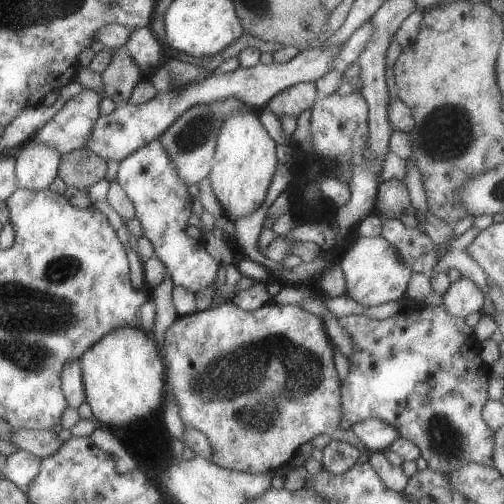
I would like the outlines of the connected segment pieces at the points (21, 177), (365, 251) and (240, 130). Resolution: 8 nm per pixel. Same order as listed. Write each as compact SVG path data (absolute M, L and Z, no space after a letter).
M26 143L16 158L16 176L21 189L46 190L58 176L62 155L48 144Z
M382 235L377 237L358 236L340 262L346 279L346 296L360 302L366 308L405 298L410 276L414 273L410 264L402 260L396 248Z
M243 110L224 120L218 132L214 160L209 177L224 215L234 221L252 216L265 200L278 166L276 142L262 125L259 111Z

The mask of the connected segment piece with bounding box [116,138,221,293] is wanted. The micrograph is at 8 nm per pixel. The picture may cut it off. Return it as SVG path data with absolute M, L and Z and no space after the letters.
M160 138L152 140L121 160L116 181L133 202L135 217L141 222L144 235L153 244L155 256L166 264L173 284L186 287L194 293L215 286L221 263L206 251L204 240L196 240L187 234L189 224L185 217L192 210L189 185L180 180L176 166L166 154Z

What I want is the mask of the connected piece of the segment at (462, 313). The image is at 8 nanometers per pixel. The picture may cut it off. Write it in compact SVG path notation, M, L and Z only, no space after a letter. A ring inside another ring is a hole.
M464 276L450 285L443 298L446 310L463 319L473 312L481 312L486 299L479 286Z

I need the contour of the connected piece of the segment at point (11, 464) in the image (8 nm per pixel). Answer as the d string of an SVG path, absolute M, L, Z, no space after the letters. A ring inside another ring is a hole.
M18 449L7 456L3 475L21 489L28 488L33 478L40 472L41 459L30 451Z

